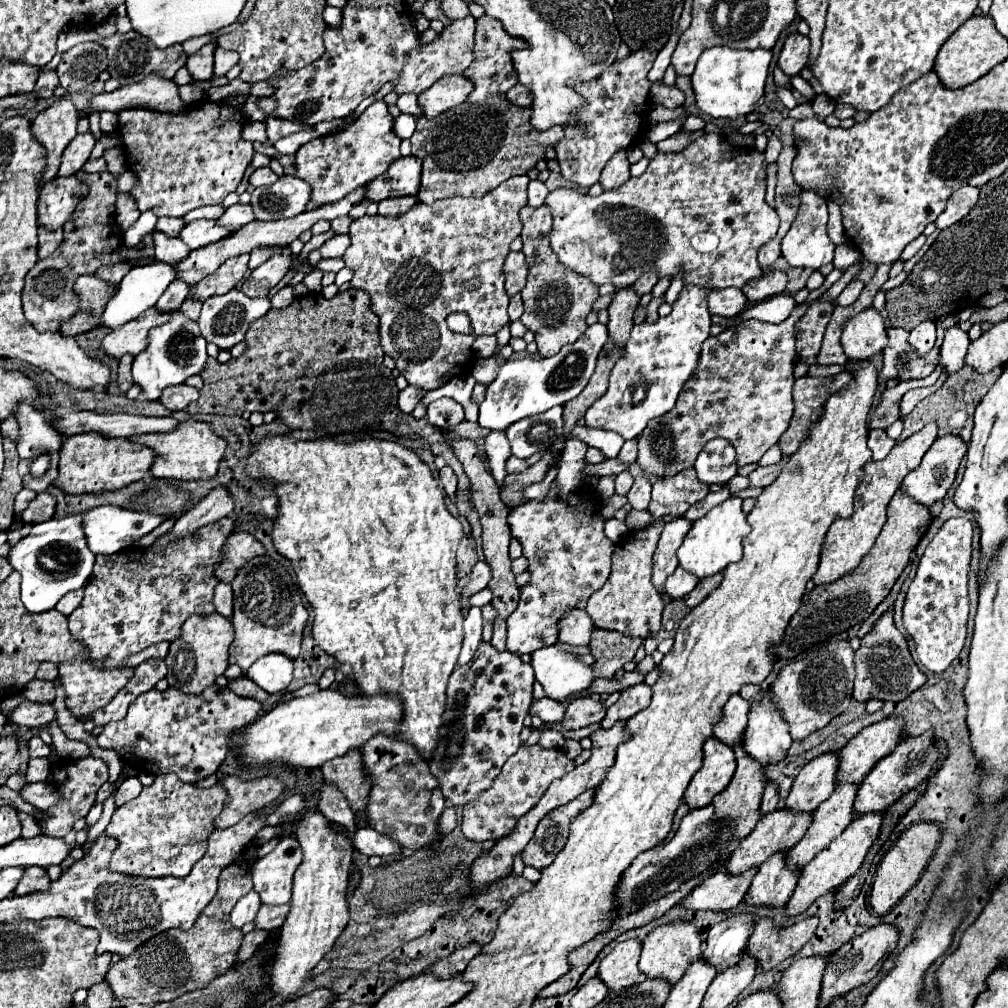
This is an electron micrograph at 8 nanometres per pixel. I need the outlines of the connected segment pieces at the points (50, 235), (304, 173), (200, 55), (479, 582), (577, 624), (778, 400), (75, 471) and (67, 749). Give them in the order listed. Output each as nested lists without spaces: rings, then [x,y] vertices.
[[[44,226],[38,228],[38,240],[40,240],[40,246],[38,246],[38,258],[46,258],[50,256],[62,242],[62,228],[58,230],[46,230]]]
[[[374,102],[344,132],[316,138],[296,152],[296,176],[312,184],[312,204],[336,202],[352,190],[384,174],[400,158],[400,138],[392,132],[394,118],[384,102]]]
[[[208,44],[208,46],[200,48],[196,54],[188,56],[186,68],[194,80],[210,80],[212,78],[212,54],[214,54],[214,46]]]
[[[476,562],[476,566],[474,566],[472,572],[470,572],[470,580],[468,580],[468,584],[462,588],[462,594],[460,594],[460,598],[462,598],[462,614],[464,614],[464,616],[466,616],[468,610],[472,608],[472,606],[470,606],[470,596],[476,594],[476,592],[480,592],[480,590],[484,590],[484,588],[488,586],[490,578],[492,578],[492,572],[490,572],[488,562]]]
[[[586,610],[570,612],[566,618],[560,620],[560,642],[574,644],[574,646],[586,646],[590,644],[590,634],[594,630],[594,624]]]
[[[798,304],[780,324],[760,320],[742,322],[738,328],[724,330],[716,338],[710,336],[702,344],[696,376],[688,380],[676,406],[668,414],[650,420],[648,428],[640,434],[636,462],[646,474],[676,476],[676,472],[692,468],[700,450],[714,438],[726,438],[734,446],[738,466],[758,462],[762,454],[780,440],[794,410],[794,324],[806,308],[808,306]]]
[[[90,432],[84,436],[72,436],[62,442],[58,478],[52,482],[66,494],[100,494],[120,490],[136,480],[148,476],[148,464],[152,464],[152,450],[142,444],[132,444],[126,438],[106,440],[104,436]]]
[[[54,720],[52,724],[48,724],[48,730],[52,734],[52,744],[54,744],[54,750],[60,758],[64,760],[80,760],[80,758],[88,758],[90,756],[90,748],[86,742],[78,742],[78,740],[68,740],[58,722]]]

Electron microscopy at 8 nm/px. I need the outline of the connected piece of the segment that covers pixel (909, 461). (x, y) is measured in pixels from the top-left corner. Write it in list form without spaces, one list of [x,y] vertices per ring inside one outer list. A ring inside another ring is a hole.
[[[926,424],[920,432],[912,434],[910,438],[896,442],[896,446],[890,450],[890,454],[880,460],[880,462],[868,462],[864,466],[864,478],[856,490],[856,500],[854,500],[854,514],[846,520],[834,520],[828,534],[826,534],[826,542],[822,548],[822,558],[820,558],[820,566],[818,572],[812,576],[814,584],[828,584],[832,580],[842,578],[846,572],[854,570],[862,556],[868,554],[868,550],[874,546],[882,526],[886,524],[886,506],[890,502],[890,498],[894,496],[894,492],[900,488],[904,476],[914,470],[922,456],[926,454],[926,450],[932,446],[932,442],[936,440],[938,426],[936,424]]]

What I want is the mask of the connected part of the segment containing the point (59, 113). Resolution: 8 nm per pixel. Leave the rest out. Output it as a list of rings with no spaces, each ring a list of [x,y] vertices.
[[[68,98],[56,100],[32,122],[32,136],[46,148],[46,168],[42,172],[42,178],[38,180],[38,186],[58,176],[60,156],[68,142],[76,136],[76,122],[78,110]]]

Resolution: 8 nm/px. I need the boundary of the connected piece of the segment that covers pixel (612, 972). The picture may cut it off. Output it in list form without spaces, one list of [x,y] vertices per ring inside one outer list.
[[[626,940],[616,944],[616,948],[600,962],[598,978],[610,992],[618,992],[646,980],[646,976],[638,970],[640,950],[642,944],[638,940]]]

